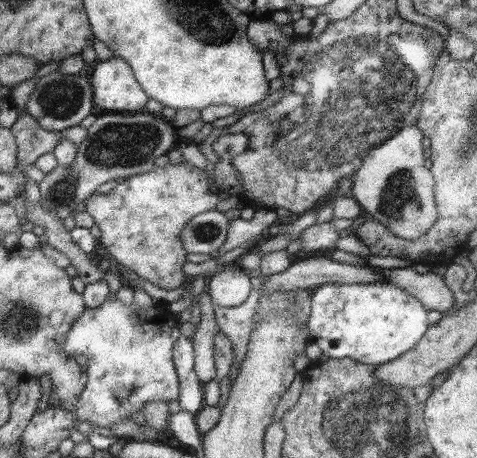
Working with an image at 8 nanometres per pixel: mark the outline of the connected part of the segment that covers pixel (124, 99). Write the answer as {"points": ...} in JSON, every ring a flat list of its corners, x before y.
{"points":[[112,55,104,61,95,61,88,78,95,107,108,113,145,112,147,94,125,60]]}

